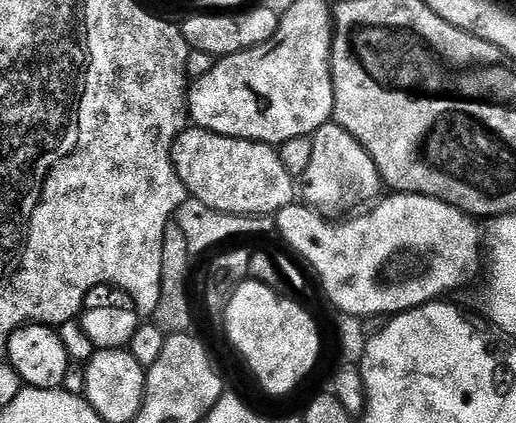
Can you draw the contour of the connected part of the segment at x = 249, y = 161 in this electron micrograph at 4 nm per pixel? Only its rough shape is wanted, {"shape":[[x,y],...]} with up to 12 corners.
{"shape":[[193,125],[173,164],[222,215],[273,217],[295,199],[278,148]]}

